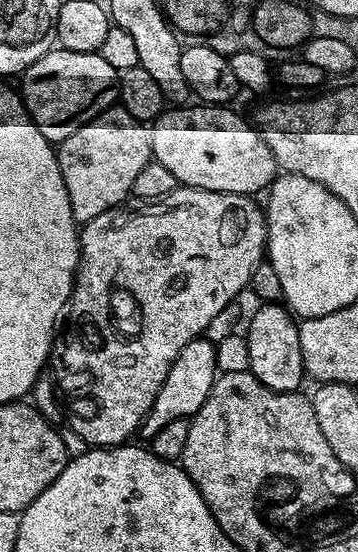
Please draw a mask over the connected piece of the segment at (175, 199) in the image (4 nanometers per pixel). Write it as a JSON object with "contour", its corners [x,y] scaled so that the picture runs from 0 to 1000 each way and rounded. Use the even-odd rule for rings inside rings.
{"contour":[[[503,335],[497,344],[486,344],[469,359],[455,359],[447,366],[405,366],[397,370],[335,370],[304,377],[293,384],[282,384],[282,391],[260,391],[260,399],[229,404],[221,417],[221,467],[243,467],[237,476],[221,476],[218,496],[249,500],[254,493],[254,507],[282,511],[288,529],[304,529],[299,536],[277,536],[288,543],[304,543],[299,551],[310,551],[310,558],[293,558],[304,569],[299,583],[221,583],[221,587],[277,587],[277,591],[254,591],[254,594],[282,594],[282,598],[254,598],[254,601],[277,601],[282,616],[277,620],[254,620],[254,627],[293,627],[299,634],[277,634],[277,645],[260,645],[251,652],[254,661],[265,667],[293,667],[288,678],[254,678],[254,685],[277,685],[277,699],[265,699],[265,714],[277,714],[277,721],[288,721],[288,757],[265,757],[265,764],[254,764],[254,772],[265,772],[265,779],[229,779],[218,792],[232,801],[243,801],[265,812],[318,812],[341,808],[358,799],[355,793],[366,784],[385,781],[399,770],[399,759],[411,748],[427,739],[427,732],[439,725],[439,717],[450,710],[450,703],[461,696],[461,681],[472,681],[472,667],[483,667],[483,652],[494,652],[494,645],[506,638],[506,630],[517,630],[517,623],[528,623],[539,614],[559,611],[570,603],[567,598],[676,525],[687,527],[701,514],[707,493],[723,484],[726,475],[737,473],[740,455],[746,449],[746,391],[732,371],[712,368],[709,357],[684,351],[642,351],[640,348],[595,348],[592,344],[564,344],[561,341],[539,341],[536,337]]]}

